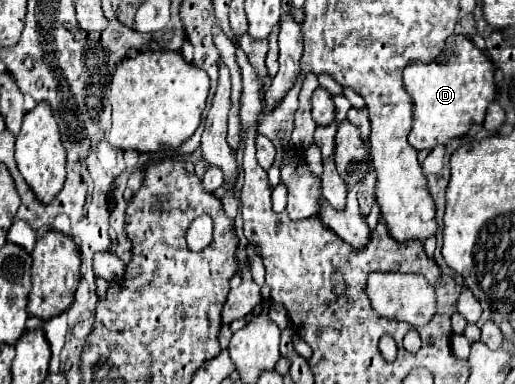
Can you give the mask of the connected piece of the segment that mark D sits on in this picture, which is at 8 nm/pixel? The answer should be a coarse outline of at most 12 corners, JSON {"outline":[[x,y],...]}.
{"outline":[[465,35],[407,65],[409,145],[431,151],[481,125],[493,67]]}

